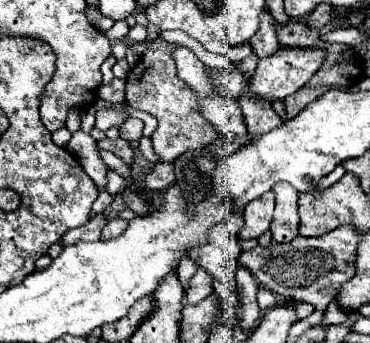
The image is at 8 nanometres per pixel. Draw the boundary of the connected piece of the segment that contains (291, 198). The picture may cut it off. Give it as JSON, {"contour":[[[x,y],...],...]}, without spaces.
{"contour":[[[280,182],[274,186],[276,192],[276,210],[272,216],[270,232],[272,232],[272,242],[284,244],[292,242],[298,236],[298,190],[294,190],[290,184]]]}

